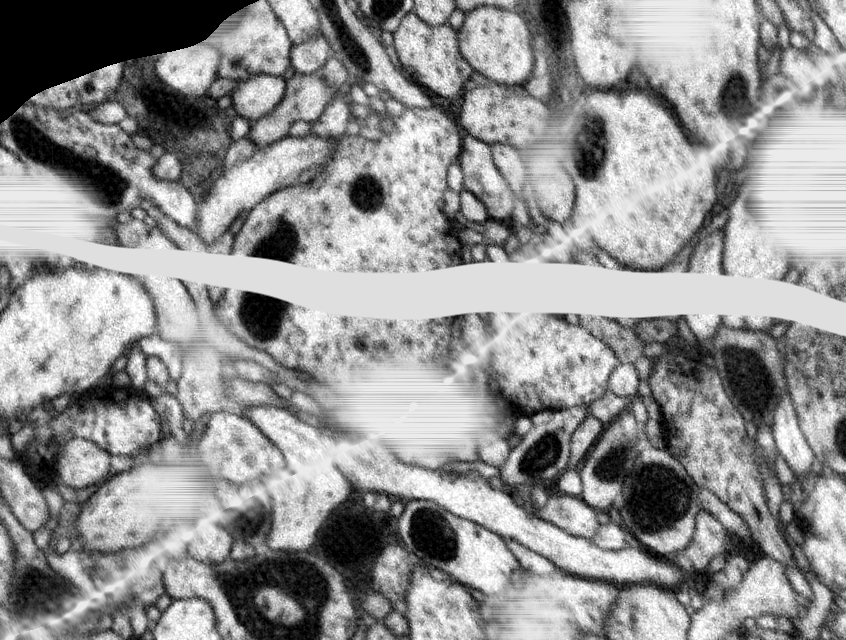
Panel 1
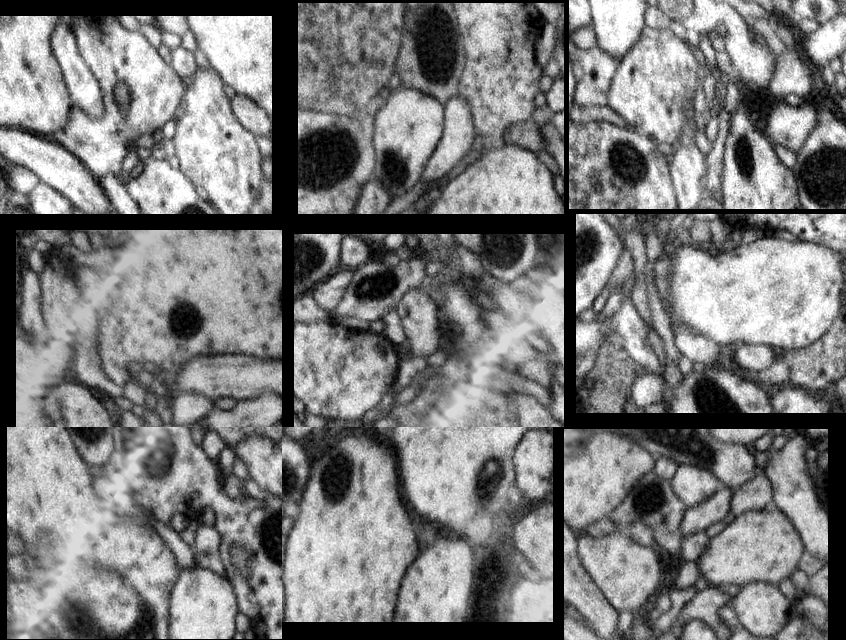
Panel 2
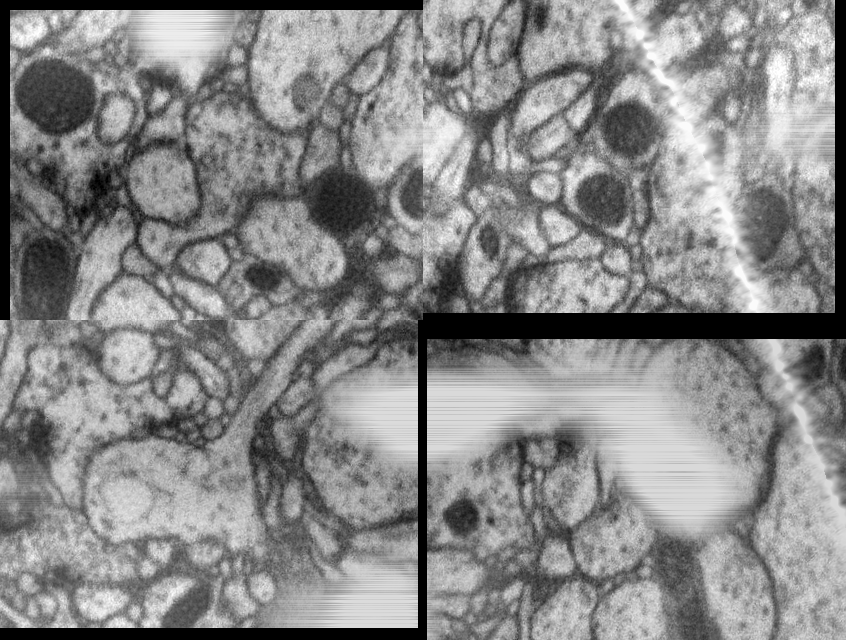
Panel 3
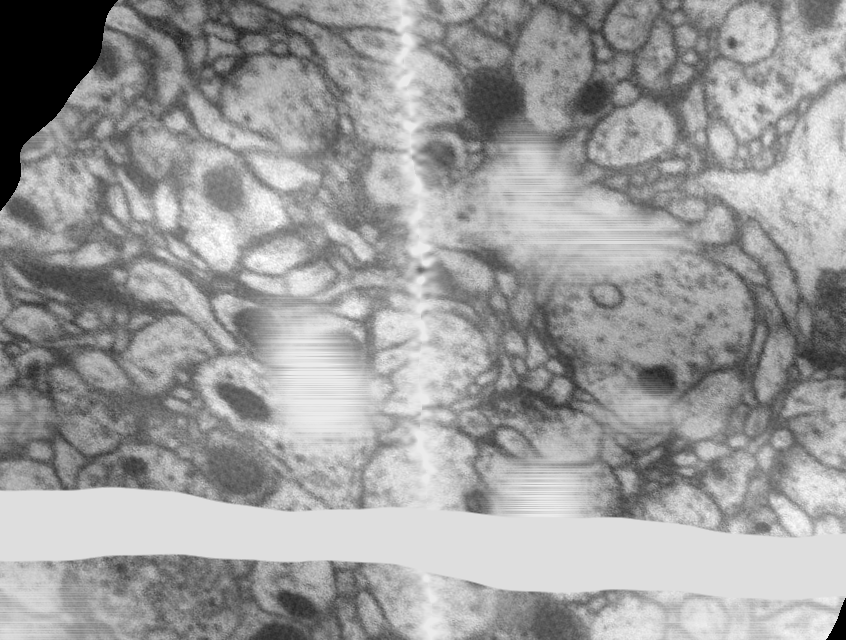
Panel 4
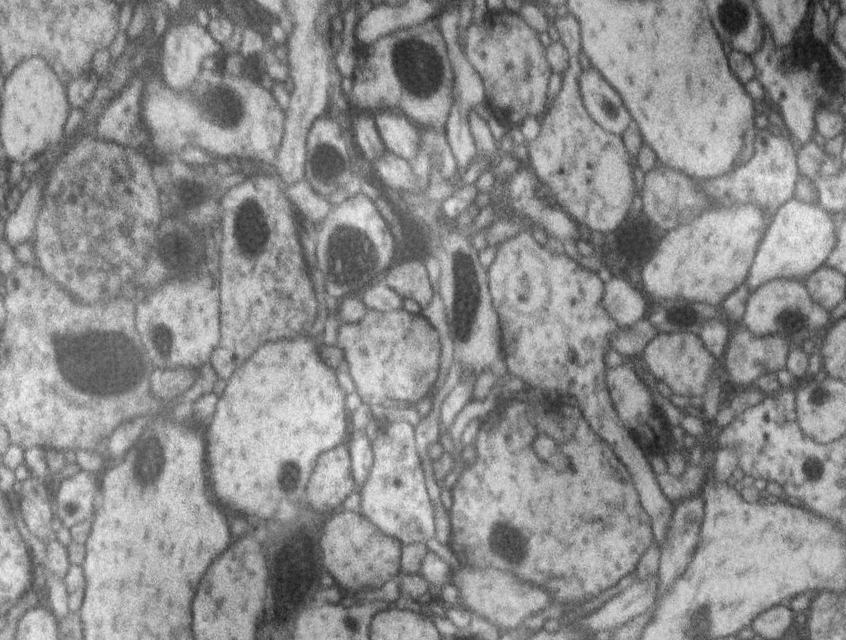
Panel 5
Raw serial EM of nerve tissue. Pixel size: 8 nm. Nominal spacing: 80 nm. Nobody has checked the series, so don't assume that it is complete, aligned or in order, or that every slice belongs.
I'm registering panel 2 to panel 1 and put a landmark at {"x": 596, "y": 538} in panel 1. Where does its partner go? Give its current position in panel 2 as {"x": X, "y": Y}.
{"x": 46, "y": 185}

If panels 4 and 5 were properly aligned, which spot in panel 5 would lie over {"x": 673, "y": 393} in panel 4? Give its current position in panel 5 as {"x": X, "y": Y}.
{"x": 509, "y": 562}

